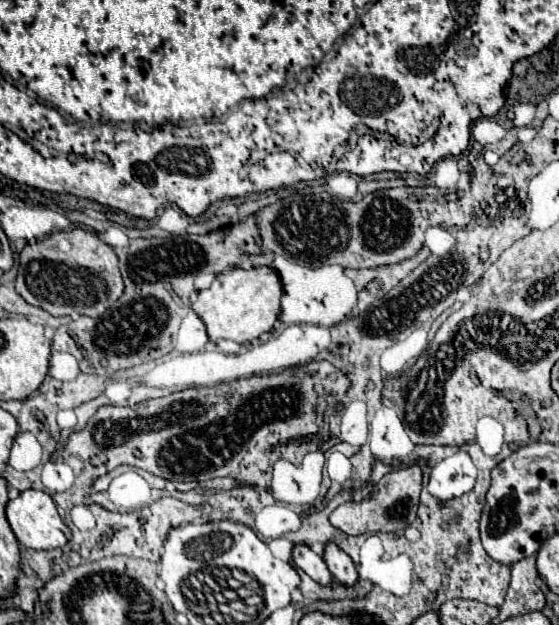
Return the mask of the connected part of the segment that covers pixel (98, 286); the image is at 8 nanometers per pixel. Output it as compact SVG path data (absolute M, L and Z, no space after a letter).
M84 228L62 230L54 232L52 236L36 242L26 244L20 252L18 276L16 276L16 292L32 306L38 306L52 316L70 316L70 314L86 314L86 316L100 316L112 302L116 302L124 292L124 282L118 268L116 252L98 240L98 236Z

